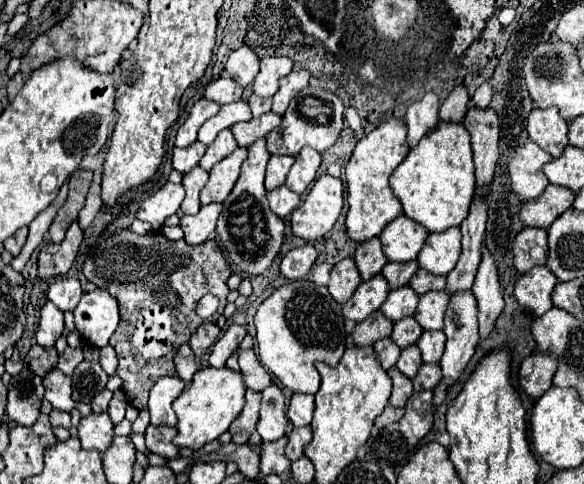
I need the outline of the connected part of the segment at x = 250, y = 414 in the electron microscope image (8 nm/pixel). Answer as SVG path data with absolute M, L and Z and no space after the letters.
M246 389L246 405L244 405L240 417L236 417L236 421L232 421L232 425L228 429L234 443L248 443L250 435L256 431L260 399L262 399L260 393Z

